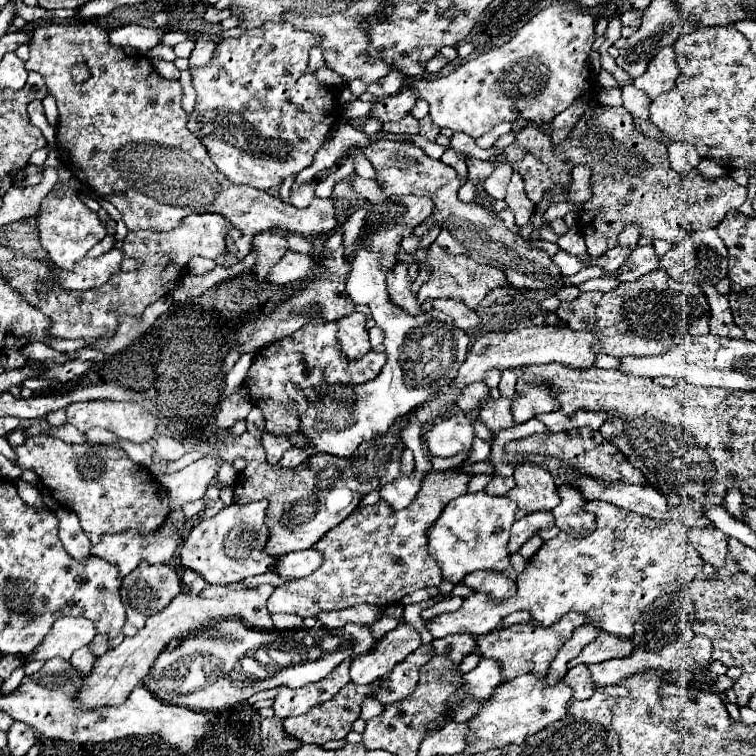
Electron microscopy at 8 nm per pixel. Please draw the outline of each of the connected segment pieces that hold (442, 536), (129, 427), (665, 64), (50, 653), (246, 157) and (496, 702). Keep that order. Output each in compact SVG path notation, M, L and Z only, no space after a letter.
M485 491L479 493L465 493L445 505L441 511L441 517L427 529L427 549L433 559L437 559L437 565L441 567L441 577L451 583L461 583L465 575L477 571L477 569L491 569L491 571L505 571L509 567L509 553L507 553L507 541L509 531L515 521L515 509L517 505L509 501L509 497L493 497Z
M97 399L97 401L85 401L85 403L71 403L67 407L67 423L77 427L81 433L85 433L91 427L101 427L107 431L113 431L117 437L127 439L131 443L145 443L153 439L155 435L155 415L141 409L141 405L131 401L111 401L111 399Z
M673 45L661 49L657 53L657 57L653 57L653 61L649 61L647 71L641 77L637 77L633 81L633 85L637 89L643 89L651 99L661 95L663 91L669 91L673 87L675 79L679 77L675 57L677 57L677 51Z
M59 617L51 631L47 633L45 641L41 641L41 645L37 645L37 649L25 659L25 663L31 663L35 659L53 659L53 657L61 657L61 659L69 659L73 655L73 651L85 647L87 643L91 643L95 637L95 627L89 619L85 617Z
M265 23L245 31L241 37L219 43L217 55L203 67L189 67L197 91L197 105L189 115L187 129L199 137L219 167L221 175L235 183L247 183L255 189L279 187L285 177L297 175L313 163L313 155L323 145L339 117L339 105L325 85L307 69L309 49L319 45L319 37L293 29L289 23Z
M533 673L517 677L517 681L501 683L491 699L485 701L485 705L467 721L469 733L467 733L467 743L465 751L469 755L483 753L489 749L497 747L507 747L507 745L521 745L527 735L535 735L543 727L555 723L557 719L563 719L567 711L567 701L573 697L573 691L559 681L553 687L545 687L545 681L539 681Z

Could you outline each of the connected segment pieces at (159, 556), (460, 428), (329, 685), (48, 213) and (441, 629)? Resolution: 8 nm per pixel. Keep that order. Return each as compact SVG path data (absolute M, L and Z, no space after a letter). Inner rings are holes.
M167 517L165 523L163 523L159 529L155 529L153 533L147 533L147 535L137 533L135 529L127 529L125 533L117 533L117 535L115 535L115 533L113 533L113 535L105 535L105 537L101 537L99 545L91 547L91 553L97 555L97 557L101 557L101 559L105 559L105 561L111 563L111 565L115 565L115 567L119 569L119 573L121 573L121 579L123 579L123 577L129 575L141 561L167 563L167 561L173 557L173 553L177 551L179 543L181 543L181 531L183 531L183 525L179 525L179 523L175 523L171 517ZM165 527L169 527L169 529L173 531L173 535L167 537L167 535L163 533Z
M453 415L435 423L425 433L425 445L433 457L451 457L459 451L471 449L475 431L465 415Z
M349 661L341 663L329 677L325 677L325 681L317 681L317 683L309 683L303 685L299 689L289 689L289 687L279 687L277 697L273 699L273 711L279 719L291 717L291 715L303 715L307 713L311 707L329 701L333 695L337 695L337 691L349 683Z
M53 189L41 203L41 211L37 215L37 229L41 247L49 253L49 259L61 269L73 269L79 259L87 255L87 251L99 243L107 231L101 225L97 213L83 205L79 193L75 189Z
M587 501L585 509L597 517L593 535L571 537L559 533L555 539L545 541L517 577L517 595L505 601L493 601L485 593L471 593L463 599L461 609L433 617L427 623L433 639L455 633L469 633L473 637L491 633L499 627L503 617L521 609L531 611L533 619L543 627L549 627L563 615L575 611L585 615L587 623L603 631L631 639L633 625L655 597L667 597L681 587L687 587L685 595L691 597L689 587L693 577L705 573L703 559L689 543L687 529L679 521L651 521L649 517L603 501Z

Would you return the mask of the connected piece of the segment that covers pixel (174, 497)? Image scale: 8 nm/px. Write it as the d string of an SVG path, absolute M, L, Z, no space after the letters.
M205 455L203 459L187 465L185 469L161 477L161 483L169 495L169 511L181 509L185 503L203 499L207 485L217 475L219 461L215 455Z

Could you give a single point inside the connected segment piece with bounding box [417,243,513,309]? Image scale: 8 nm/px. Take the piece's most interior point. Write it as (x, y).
(457, 276)

